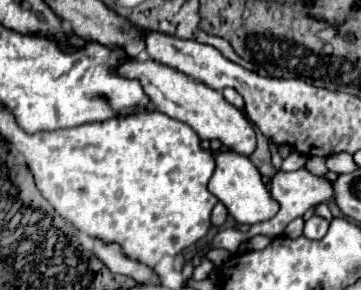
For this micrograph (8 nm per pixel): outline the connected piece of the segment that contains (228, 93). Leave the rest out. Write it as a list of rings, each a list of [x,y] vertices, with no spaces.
[[[225,88],[223,96],[230,104],[232,104],[232,106],[234,106],[234,108],[238,108],[240,112],[244,112],[244,100],[242,100],[242,96],[240,96],[234,88]]]

